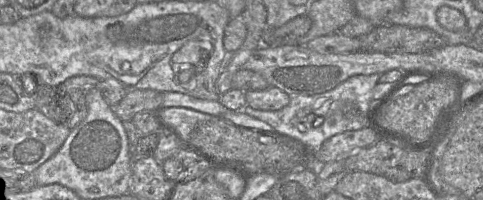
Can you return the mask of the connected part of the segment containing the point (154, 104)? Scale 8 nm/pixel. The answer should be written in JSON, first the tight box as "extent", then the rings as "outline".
{"extent":[114,89,162,121],"outline":[[[139,89],[128,91],[122,101],[114,108],[116,116],[129,121],[140,112],[158,111],[161,108],[162,93],[155,90]]]}

